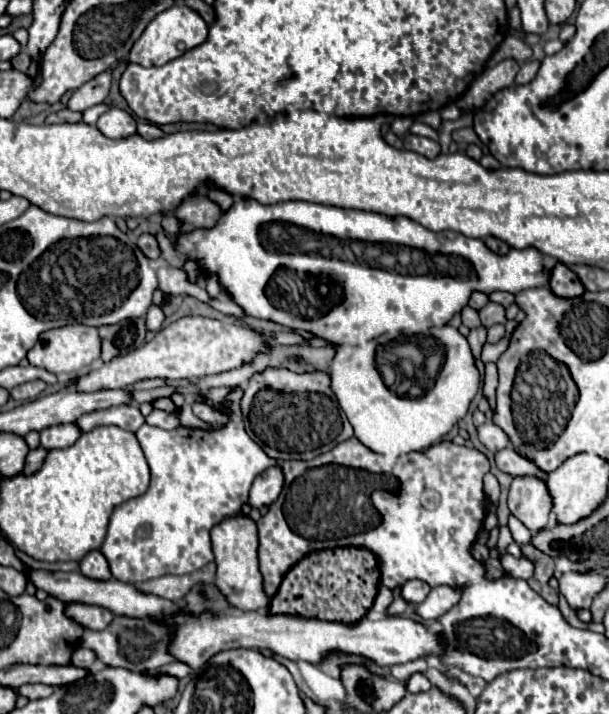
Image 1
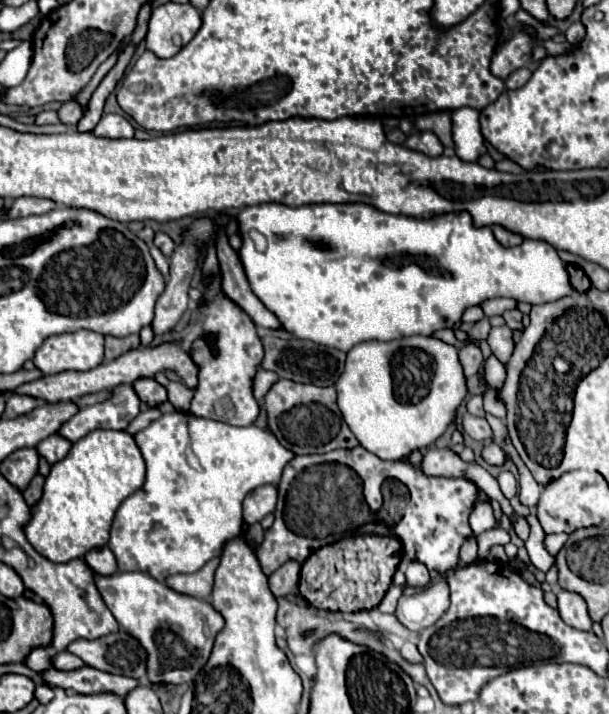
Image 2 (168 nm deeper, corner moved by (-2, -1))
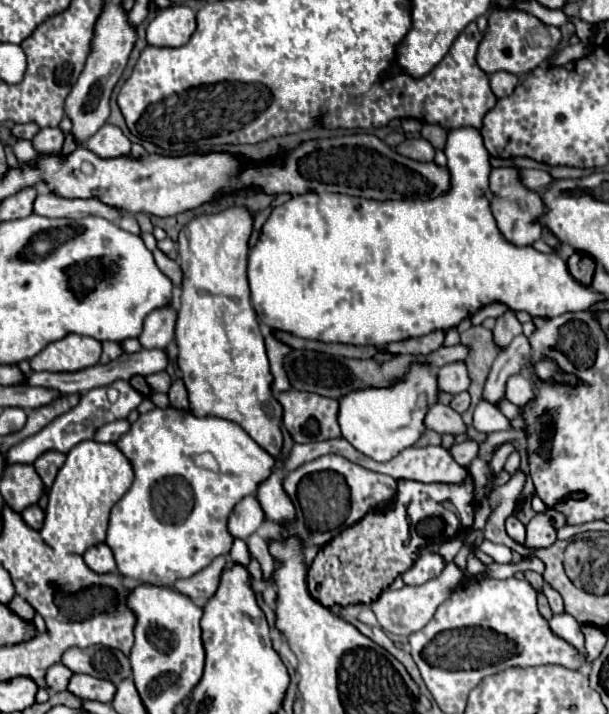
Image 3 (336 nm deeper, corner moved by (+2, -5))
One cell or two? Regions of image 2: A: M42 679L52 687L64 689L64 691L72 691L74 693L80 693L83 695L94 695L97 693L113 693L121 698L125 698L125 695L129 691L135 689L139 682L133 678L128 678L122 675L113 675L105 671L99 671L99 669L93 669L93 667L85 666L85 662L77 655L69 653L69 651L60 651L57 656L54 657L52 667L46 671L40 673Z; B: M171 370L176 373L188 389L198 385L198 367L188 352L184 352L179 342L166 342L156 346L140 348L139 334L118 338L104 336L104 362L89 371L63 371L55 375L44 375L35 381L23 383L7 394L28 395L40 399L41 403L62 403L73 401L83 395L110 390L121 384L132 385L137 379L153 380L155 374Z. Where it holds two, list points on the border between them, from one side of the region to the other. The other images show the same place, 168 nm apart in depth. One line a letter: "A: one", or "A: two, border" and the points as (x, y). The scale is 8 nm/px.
A: two, border (84, 666), (72, 670), (59, 670), (54, 666), (52, 667)
B: two, border (139, 348), (131, 349), (112, 360), (104, 362)

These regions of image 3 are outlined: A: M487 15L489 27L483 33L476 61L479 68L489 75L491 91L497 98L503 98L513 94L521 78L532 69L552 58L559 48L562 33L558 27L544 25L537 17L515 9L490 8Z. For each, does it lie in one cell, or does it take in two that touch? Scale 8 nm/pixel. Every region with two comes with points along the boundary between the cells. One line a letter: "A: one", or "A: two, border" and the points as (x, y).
A: two, border (489, 75), (498, 70), (505, 70), (521, 77)

